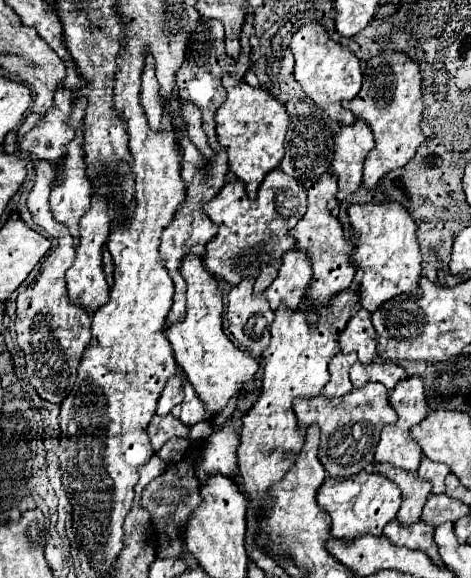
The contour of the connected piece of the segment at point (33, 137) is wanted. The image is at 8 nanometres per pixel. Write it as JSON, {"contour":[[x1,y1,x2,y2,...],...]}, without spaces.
{"contour":[[60,87,54,95,54,107,46,113,42,123,38,123,22,139,22,149,28,149,38,159,60,163,60,159,64,157,66,143,70,143,74,137,74,131,70,131,70,127,66,125,70,109,70,93,66,93,66,89]]}

